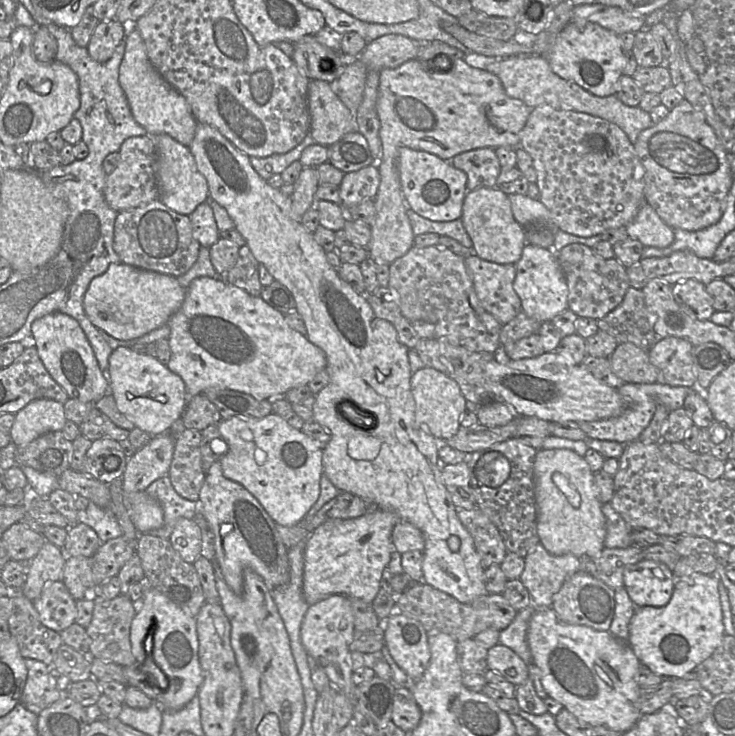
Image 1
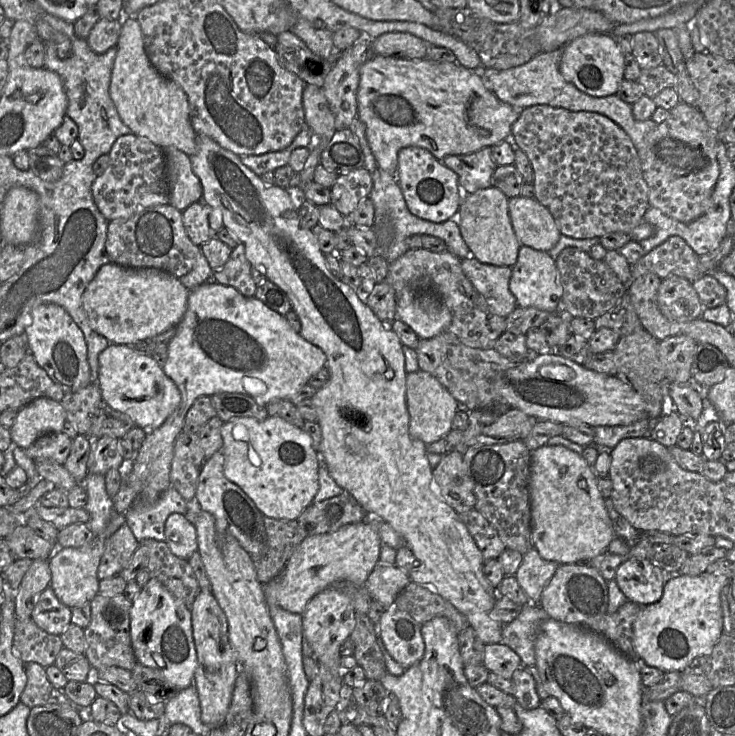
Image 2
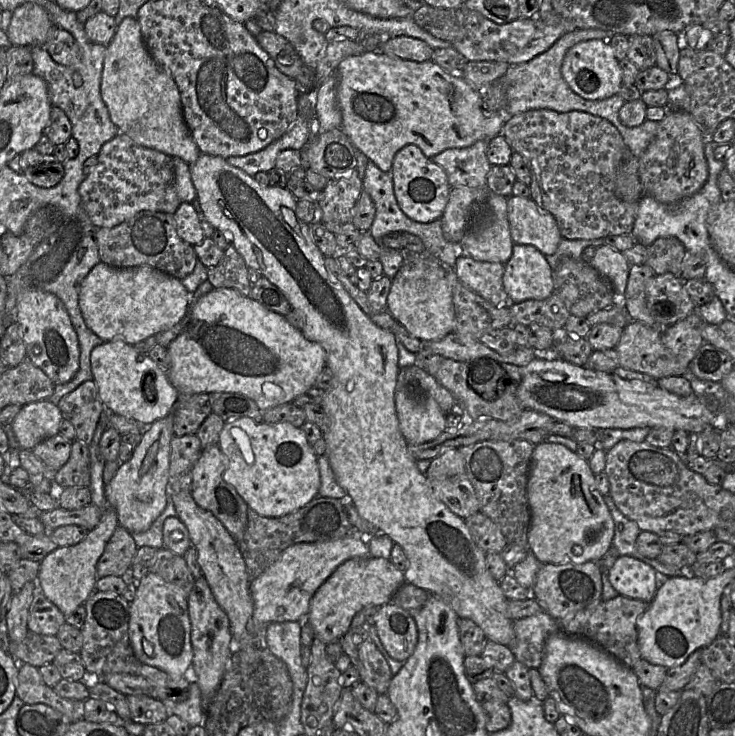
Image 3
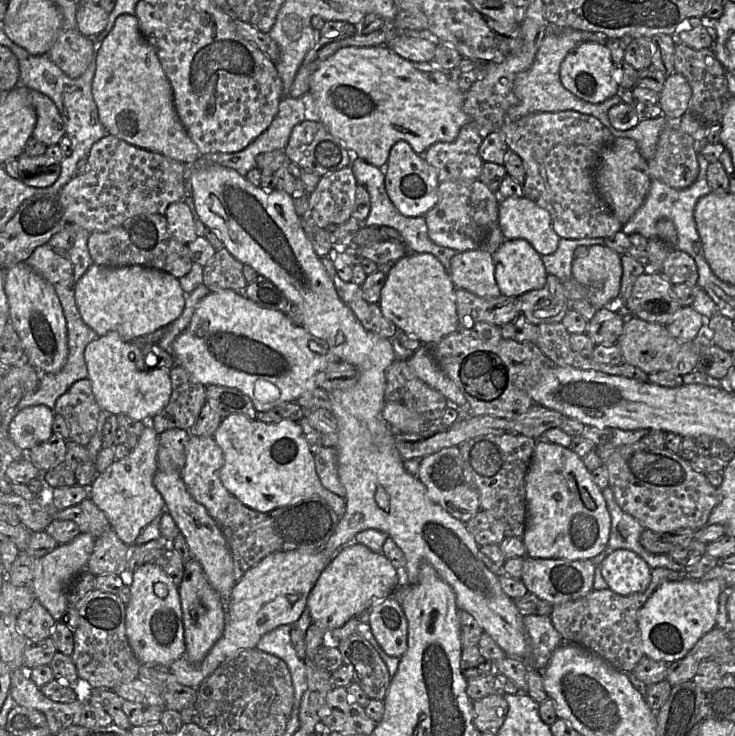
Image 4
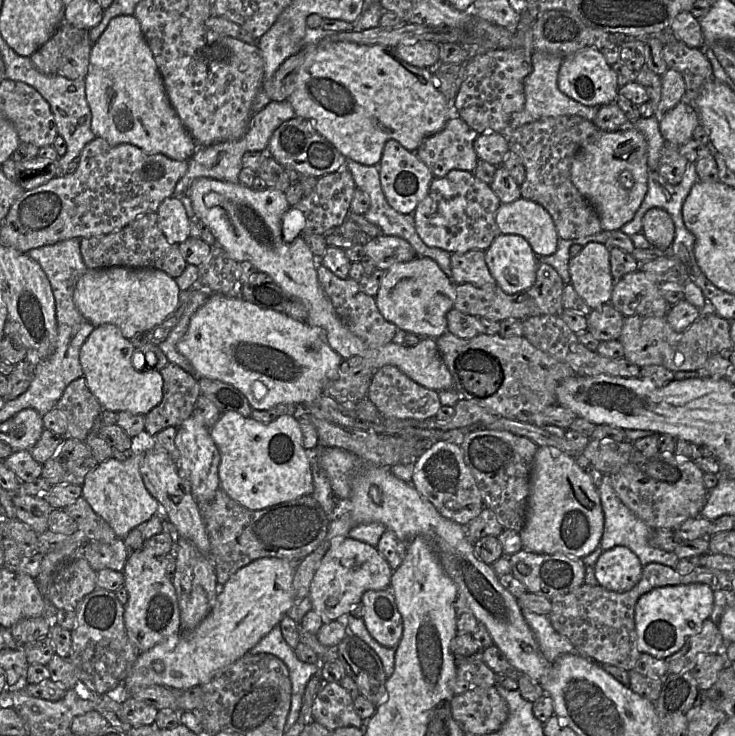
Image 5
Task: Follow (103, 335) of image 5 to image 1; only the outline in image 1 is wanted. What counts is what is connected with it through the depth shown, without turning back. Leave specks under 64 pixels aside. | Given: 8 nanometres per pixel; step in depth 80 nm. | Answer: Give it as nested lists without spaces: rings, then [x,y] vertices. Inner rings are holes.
[[[126,347],[114,349],[109,357],[108,372],[111,379],[110,389],[116,406],[126,415],[136,427],[157,436],[168,434],[175,430],[175,423],[179,421],[186,408],[186,388],[182,378],[162,365],[155,357],[148,356]]]

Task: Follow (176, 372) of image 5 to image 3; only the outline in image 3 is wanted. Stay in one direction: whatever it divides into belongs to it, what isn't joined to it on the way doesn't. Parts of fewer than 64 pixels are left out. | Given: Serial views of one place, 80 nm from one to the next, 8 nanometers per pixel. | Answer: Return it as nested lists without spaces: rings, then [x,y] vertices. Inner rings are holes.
[[[207,393],[179,394],[172,411],[175,436],[196,434],[204,420],[212,413]]]

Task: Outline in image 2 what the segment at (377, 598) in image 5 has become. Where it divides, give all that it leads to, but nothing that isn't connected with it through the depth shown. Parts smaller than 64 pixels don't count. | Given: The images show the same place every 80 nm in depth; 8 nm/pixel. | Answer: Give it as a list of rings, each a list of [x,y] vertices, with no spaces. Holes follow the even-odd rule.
[[[393,607],[388,608],[381,616],[378,627],[388,653],[405,669],[423,658],[425,643],[421,625],[411,615]]]

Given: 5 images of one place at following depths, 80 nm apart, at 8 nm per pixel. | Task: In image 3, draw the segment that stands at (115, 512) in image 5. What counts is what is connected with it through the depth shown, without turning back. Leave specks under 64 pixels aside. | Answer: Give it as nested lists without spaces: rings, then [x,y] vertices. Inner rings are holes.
[[[170,413],[149,426],[133,449],[131,459],[121,463],[115,476],[105,485],[108,505],[116,511],[119,525],[130,533],[146,531],[167,505],[170,495],[170,444],[174,436],[173,415]]]

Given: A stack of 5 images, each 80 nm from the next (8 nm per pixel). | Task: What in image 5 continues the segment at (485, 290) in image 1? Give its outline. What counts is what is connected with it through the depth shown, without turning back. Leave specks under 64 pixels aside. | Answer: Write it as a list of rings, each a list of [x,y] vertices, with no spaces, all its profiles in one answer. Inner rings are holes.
[[[474,249],[465,253],[452,253],[450,267],[455,285],[471,283],[477,287],[483,287],[496,284],[486,264],[483,250]]]

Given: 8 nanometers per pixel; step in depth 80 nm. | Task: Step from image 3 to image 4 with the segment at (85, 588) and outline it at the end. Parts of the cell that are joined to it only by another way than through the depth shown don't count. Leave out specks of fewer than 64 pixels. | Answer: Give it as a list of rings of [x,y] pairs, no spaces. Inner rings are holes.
[[[80,533],[71,542],[58,545],[53,551],[39,558],[31,588],[40,603],[50,615],[59,622],[68,607],[67,589],[73,580],[87,568],[88,560],[94,548],[96,537]]]

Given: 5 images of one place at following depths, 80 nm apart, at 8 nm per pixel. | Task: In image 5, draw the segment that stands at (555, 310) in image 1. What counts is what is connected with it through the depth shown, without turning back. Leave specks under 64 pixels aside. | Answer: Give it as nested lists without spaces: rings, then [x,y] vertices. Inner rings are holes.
[[[499,234],[485,250],[485,261],[497,286],[512,295],[527,291],[536,279],[537,256],[525,238]]]

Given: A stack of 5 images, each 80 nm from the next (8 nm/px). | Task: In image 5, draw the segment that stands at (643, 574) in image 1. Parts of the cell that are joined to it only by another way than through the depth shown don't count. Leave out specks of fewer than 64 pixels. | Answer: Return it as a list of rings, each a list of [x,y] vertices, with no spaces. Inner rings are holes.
[[[625,546],[605,550],[594,565],[598,585],[618,593],[631,590],[641,579],[643,565]]]

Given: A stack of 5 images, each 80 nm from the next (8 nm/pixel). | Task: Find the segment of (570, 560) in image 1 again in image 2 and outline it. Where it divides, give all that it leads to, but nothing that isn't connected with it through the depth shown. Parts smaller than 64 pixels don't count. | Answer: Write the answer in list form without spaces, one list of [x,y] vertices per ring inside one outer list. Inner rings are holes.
[[[535,548],[523,556],[523,561],[514,576],[528,596],[530,604],[538,604],[544,588],[559,565],[562,564],[544,560]]]

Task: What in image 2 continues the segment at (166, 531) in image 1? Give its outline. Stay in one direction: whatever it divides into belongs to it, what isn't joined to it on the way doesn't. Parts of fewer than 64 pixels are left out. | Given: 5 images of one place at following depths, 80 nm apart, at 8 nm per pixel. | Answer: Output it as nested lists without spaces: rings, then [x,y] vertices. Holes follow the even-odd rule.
[[[170,486],[153,505],[135,500],[126,511],[126,524],[139,543],[145,539],[165,541],[165,522],[174,513],[185,515],[187,501]]]

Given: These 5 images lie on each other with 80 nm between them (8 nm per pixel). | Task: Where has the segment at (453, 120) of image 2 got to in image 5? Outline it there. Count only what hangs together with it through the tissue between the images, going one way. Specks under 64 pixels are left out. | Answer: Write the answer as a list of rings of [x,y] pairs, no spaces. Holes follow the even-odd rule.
[[[327,40],[307,47],[309,47],[309,52],[306,54],[297,72],[295,89],[286,101],[292,105],[296,117],[310,121],[317,132],[330,141],[347,159],[351,159],[365,166],[373,166],[380,162],[385,143],[392,139],[398,141],[405,149],[415,153],[423,140],[440,132],[449,119],[459,117],[453,102],[447,100],[435,87],[434,77],[432,75],[434,68],[418,68],[406,63],[398,55],[395,50],[396,47]]]

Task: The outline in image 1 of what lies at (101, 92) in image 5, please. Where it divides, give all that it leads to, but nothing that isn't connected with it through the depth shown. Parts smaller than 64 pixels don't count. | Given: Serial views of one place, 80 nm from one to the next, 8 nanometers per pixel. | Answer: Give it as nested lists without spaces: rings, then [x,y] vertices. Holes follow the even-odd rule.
[[[130,25],[130,30],[124,41],[125,52],[119,67],[119,84],[126,95],[134,119],[146,129],[147,135],[156,136],[158,134],[168,134],[181,144],[189,147],[194,139],[198,123],[193,116],[189,103],[185,97],[172,87],[153,67],[147,56],[142,37],[138,29],[133,25]]]

